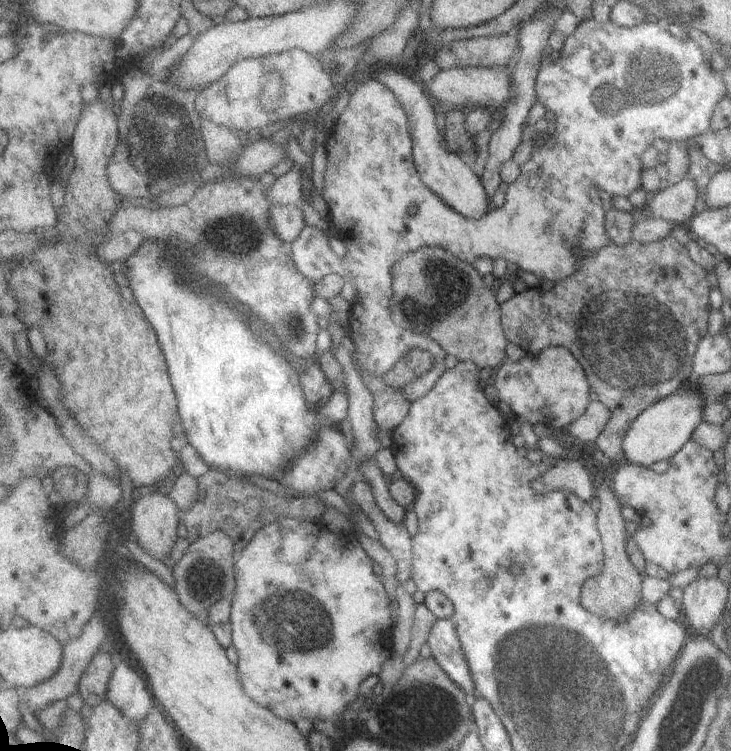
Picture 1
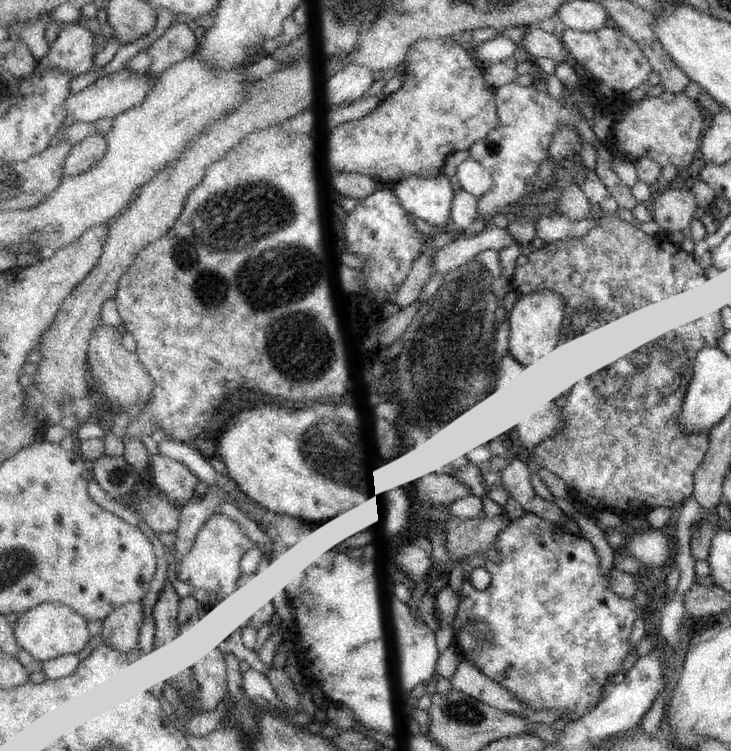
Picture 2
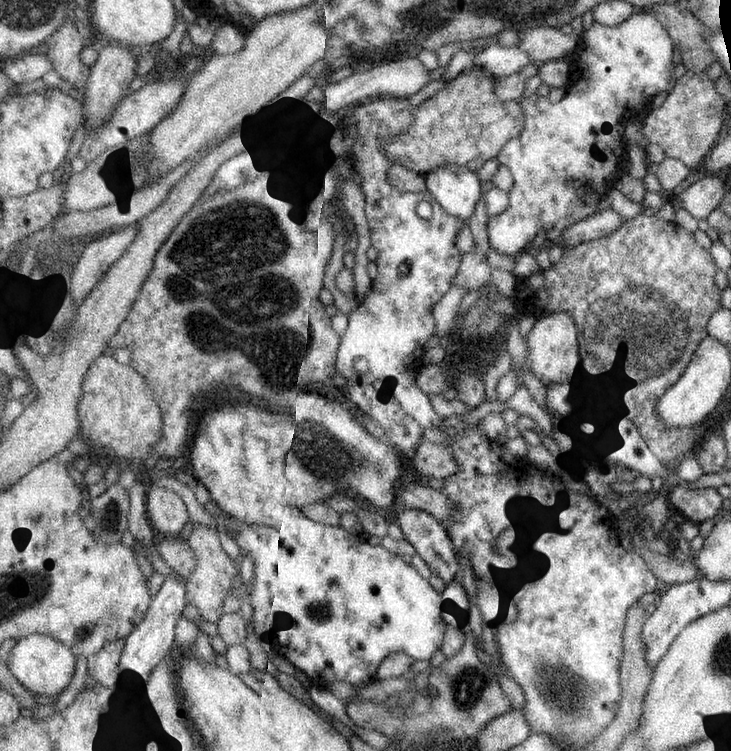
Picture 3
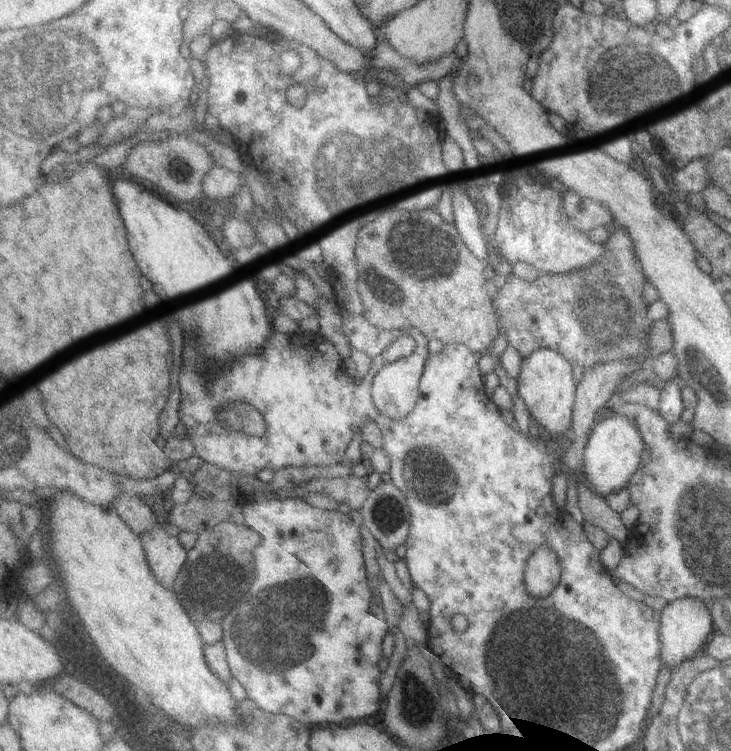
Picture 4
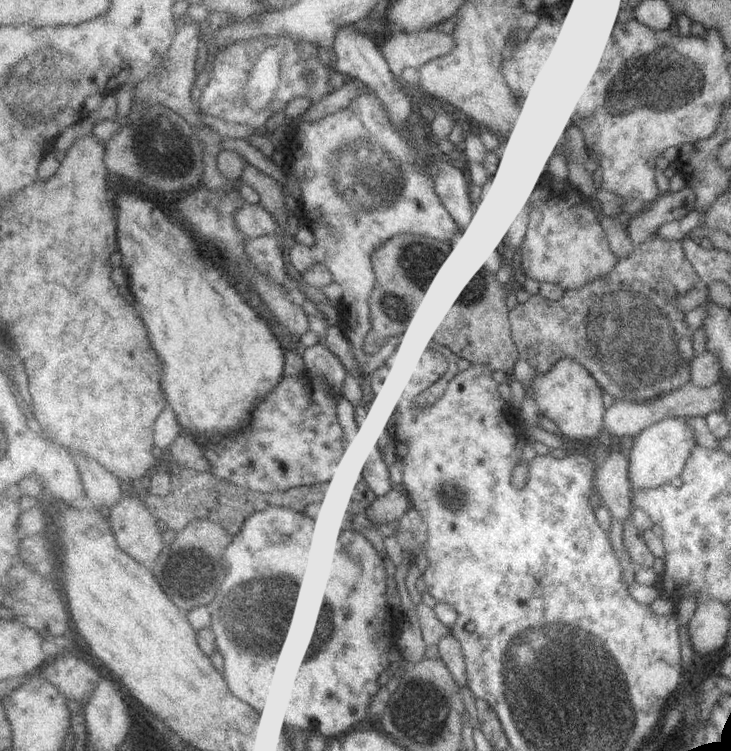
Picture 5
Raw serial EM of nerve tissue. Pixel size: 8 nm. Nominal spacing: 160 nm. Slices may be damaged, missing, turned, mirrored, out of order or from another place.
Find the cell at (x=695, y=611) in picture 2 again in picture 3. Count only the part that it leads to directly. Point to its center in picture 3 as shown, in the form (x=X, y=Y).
(x=671, y=571)

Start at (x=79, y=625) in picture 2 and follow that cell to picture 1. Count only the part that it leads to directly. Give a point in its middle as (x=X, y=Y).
(x=25, y=657)

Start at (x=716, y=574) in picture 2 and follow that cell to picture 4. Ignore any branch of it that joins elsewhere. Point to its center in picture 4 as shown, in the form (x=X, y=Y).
(x=685, y=626)

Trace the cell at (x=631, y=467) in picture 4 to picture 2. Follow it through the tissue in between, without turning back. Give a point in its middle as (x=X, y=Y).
(x=717, y=386)

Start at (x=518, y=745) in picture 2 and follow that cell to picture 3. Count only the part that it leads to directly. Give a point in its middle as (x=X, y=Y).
(x=507, y=732)

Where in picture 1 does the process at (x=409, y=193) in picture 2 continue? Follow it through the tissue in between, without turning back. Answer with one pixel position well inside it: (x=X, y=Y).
(x=462, y=189)

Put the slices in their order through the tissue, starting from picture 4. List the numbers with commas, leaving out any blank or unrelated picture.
4, 5, 1, 3, 2

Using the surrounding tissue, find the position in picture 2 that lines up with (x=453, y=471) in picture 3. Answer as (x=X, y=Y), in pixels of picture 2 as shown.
(x=434, y=498)

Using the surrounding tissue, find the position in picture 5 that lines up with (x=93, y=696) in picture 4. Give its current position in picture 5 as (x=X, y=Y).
(x=72, y=688)

